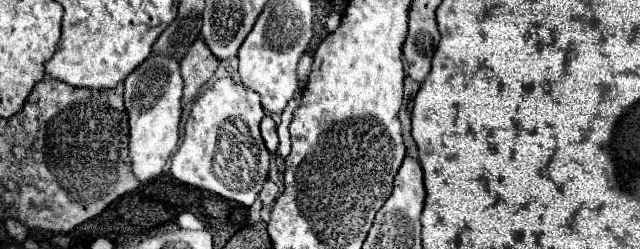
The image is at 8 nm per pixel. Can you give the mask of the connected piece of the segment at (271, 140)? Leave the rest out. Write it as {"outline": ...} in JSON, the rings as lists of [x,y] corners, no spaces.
{"outline":[[[265,116],[261,120],[261,136],[265,140],[265,146],[269,152],[275,152],[277,146],[279,146],[279,140],[277,140],[277,124],[273,122],[271,116]]]}

